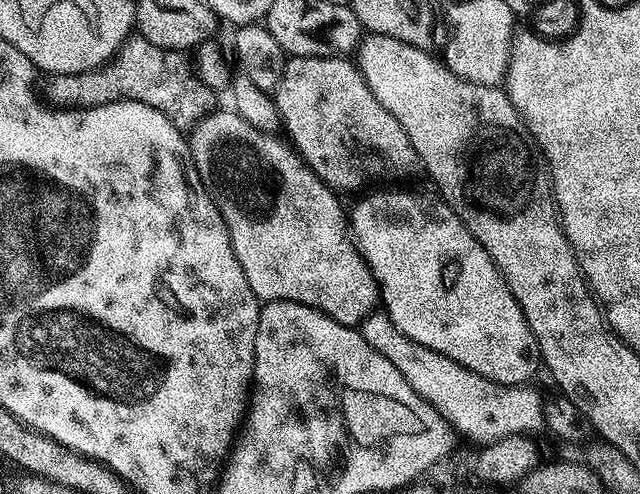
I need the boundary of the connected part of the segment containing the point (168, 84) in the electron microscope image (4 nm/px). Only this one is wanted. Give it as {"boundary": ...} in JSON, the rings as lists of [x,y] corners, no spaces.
{"boundary":[[[138,33],[128,35],[114,55],[101,66],[76,75],[52,75],[46,81],[48,83],[43,91],[47,94],[46,102],[52,108],[86,109],[121,101],[137,101],[157,109],[180,129],[194,128],[200,119],[211,114],[217,99],[216,92],[199,79],[184,52],[166,51]]]}

